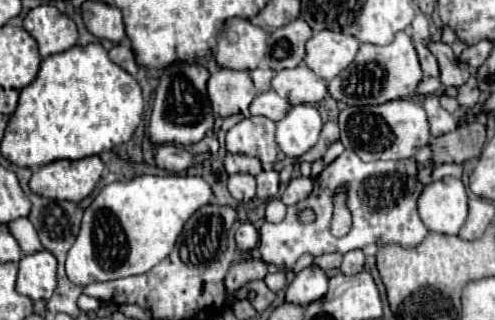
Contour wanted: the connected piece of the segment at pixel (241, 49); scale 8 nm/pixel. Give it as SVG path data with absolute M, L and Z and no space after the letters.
M232 18L218 34L216 62L230 70L254 70L266 52L266 32L250 20Z

